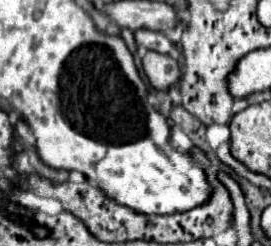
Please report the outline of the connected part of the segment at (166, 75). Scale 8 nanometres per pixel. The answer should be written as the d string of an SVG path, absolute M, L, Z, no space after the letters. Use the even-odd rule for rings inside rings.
M146 52L144 72L156 90L168 90L180 78L180 66L174 58L160 52Z

